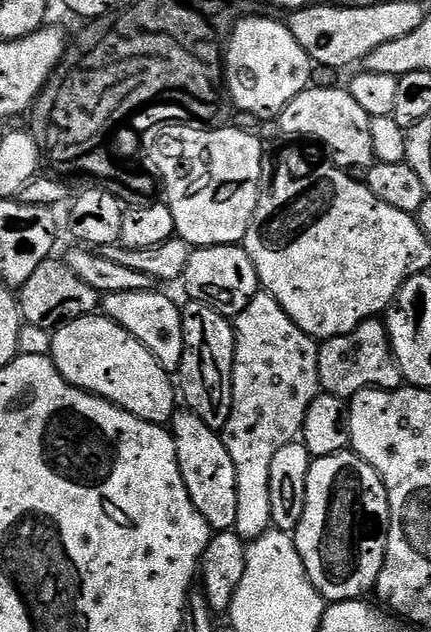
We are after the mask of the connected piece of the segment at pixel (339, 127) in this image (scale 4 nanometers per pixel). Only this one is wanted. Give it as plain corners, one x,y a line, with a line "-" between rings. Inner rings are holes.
348,88
304,89
279,114
281,129
289,137
306,137
318,141
329,152
328,160
337,168
346,171
364,171
377,160
375,147
371,144
371,117
355,99
351,99

